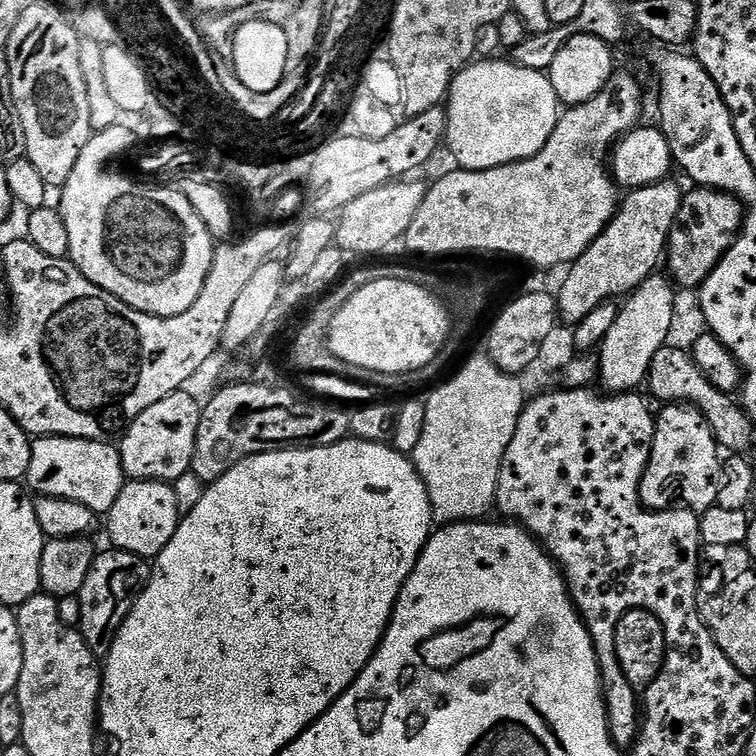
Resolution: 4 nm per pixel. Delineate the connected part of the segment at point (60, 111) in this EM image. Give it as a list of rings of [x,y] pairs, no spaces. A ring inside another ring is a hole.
[[[33,2],[30,10],[22,14],[22,22],[14,26],[14,38],[10,38],[6,53],[10,86],[24,131],[26,159],[38,169],[38,174],[42,174],[52,190],[63,189],[70,178],[70,170],[74,170],[74,162],[78,162],[78,154],[86,150],[86,142],[90,142],[93,134],[90,126],[90,98],[86,98],[86,78],[82,78],[82,66],[78,63],[80,42],[81,38],[71,23],[60,17],[54,5]]]

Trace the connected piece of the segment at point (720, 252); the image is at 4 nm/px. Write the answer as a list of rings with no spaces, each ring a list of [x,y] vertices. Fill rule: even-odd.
[[[702,187],[692,191],[696,192],[688,192],[683,197],[681,209],[678,210],[672,232],[669,234],[666,266],[668,264],[667,271],[671,279],[681,289],[684,287],[696,290],[714,270],[714,266],[718,266],[718,262],[732,244],[733,237],[739,233],[746,213],[743,204],[726,192]]]

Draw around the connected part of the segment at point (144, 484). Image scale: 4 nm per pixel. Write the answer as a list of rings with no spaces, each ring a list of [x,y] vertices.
[[[133,480],[125,483],[118,494],[118,502],[106,514],[108,536],[121,552],[155,558],[174,538],[182,513],[172,484],[162,480]]]

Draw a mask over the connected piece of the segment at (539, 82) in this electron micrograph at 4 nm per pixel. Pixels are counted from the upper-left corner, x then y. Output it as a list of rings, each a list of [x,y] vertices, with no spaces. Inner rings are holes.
[[[508,58],[479,60],[469,62],[453,78],[446,97],[448,114],[446,148],[452,151],[453,158],[460,163],[457,165],[466,172],[490,170],[538,154],[538,150],[542,150],[542,146],[550,142],[550,134],[554,134],[554,126],[558,126],[562,111],[554,86],[545,73],[538,70],[526,70],[526,66],[518,66]]]

